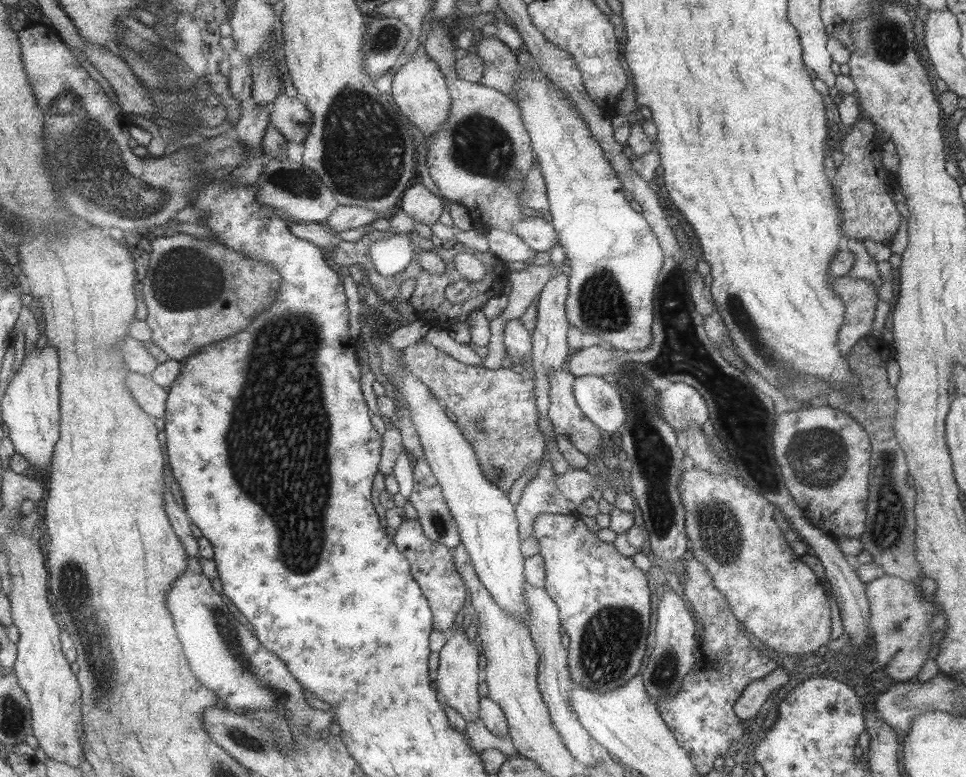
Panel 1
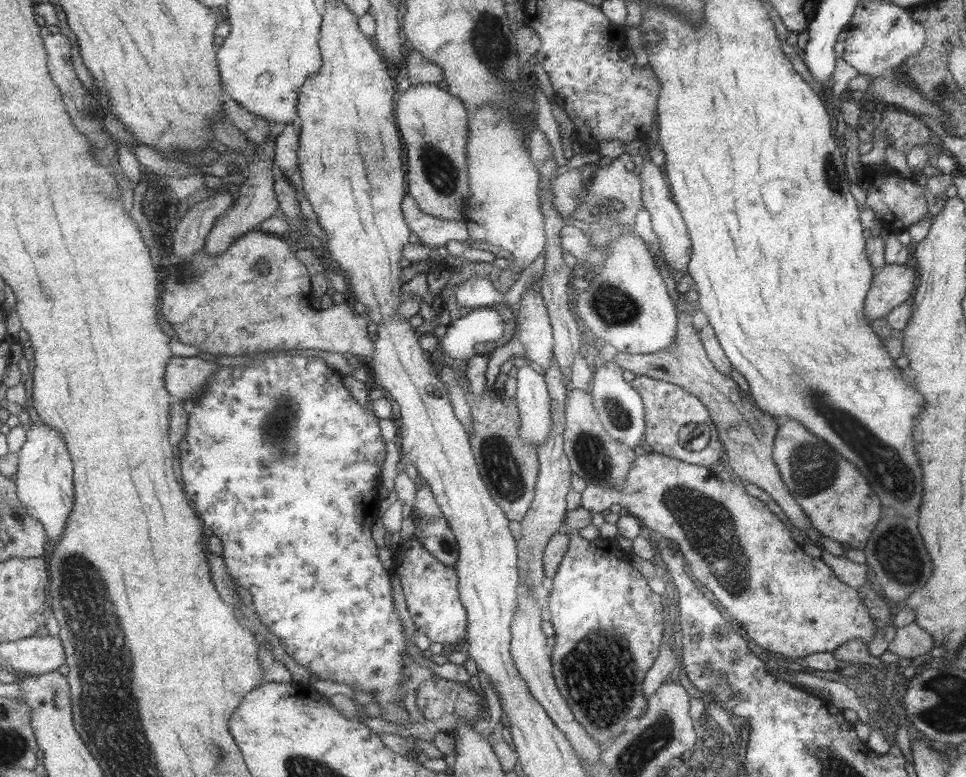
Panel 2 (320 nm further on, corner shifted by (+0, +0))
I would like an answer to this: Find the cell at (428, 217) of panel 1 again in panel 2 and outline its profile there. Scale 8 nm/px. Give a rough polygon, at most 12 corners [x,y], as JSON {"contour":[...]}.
{"contour":[[412,196],[403,213],[431,252],[450,240],[469,240],[465,220],[424,214]]}

